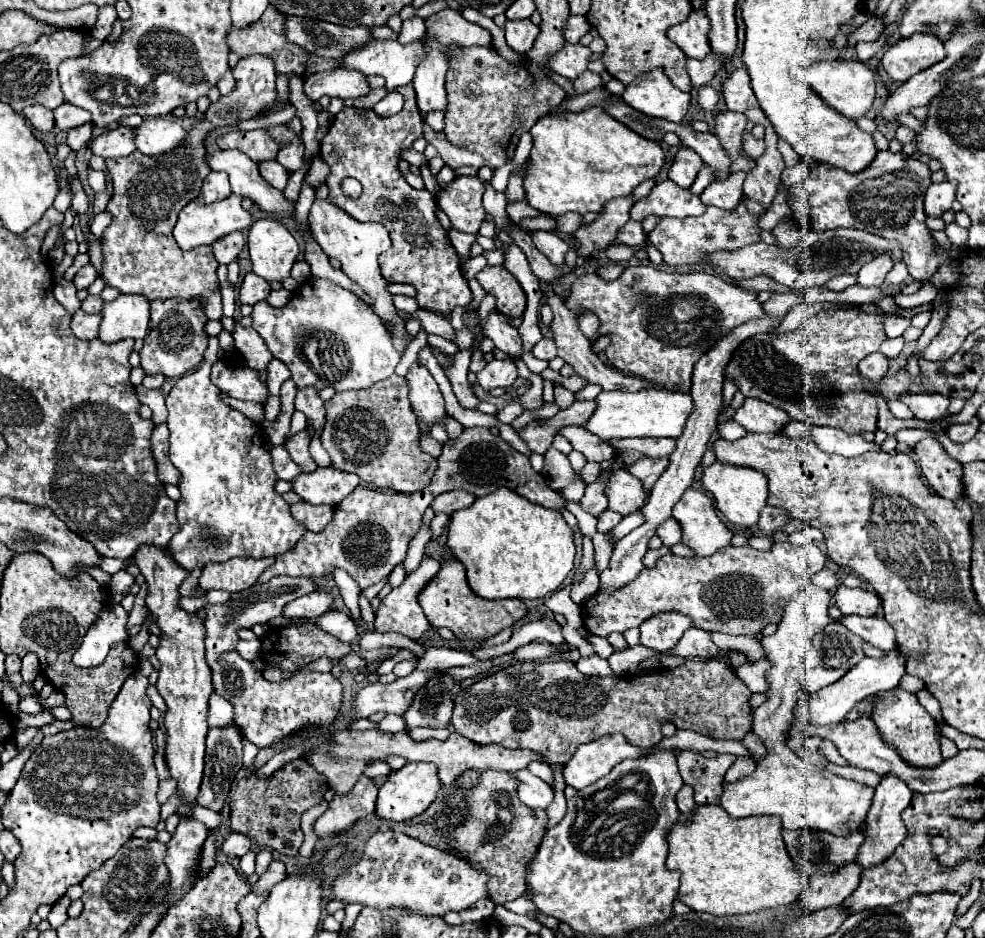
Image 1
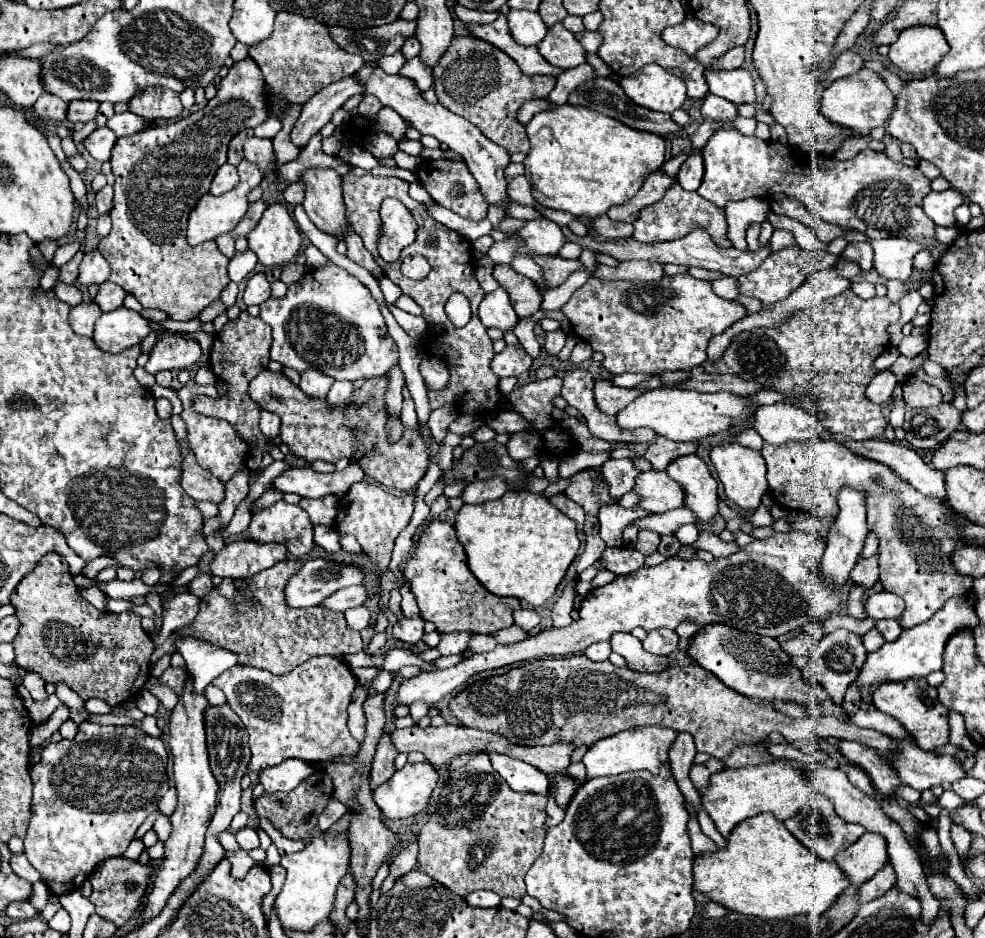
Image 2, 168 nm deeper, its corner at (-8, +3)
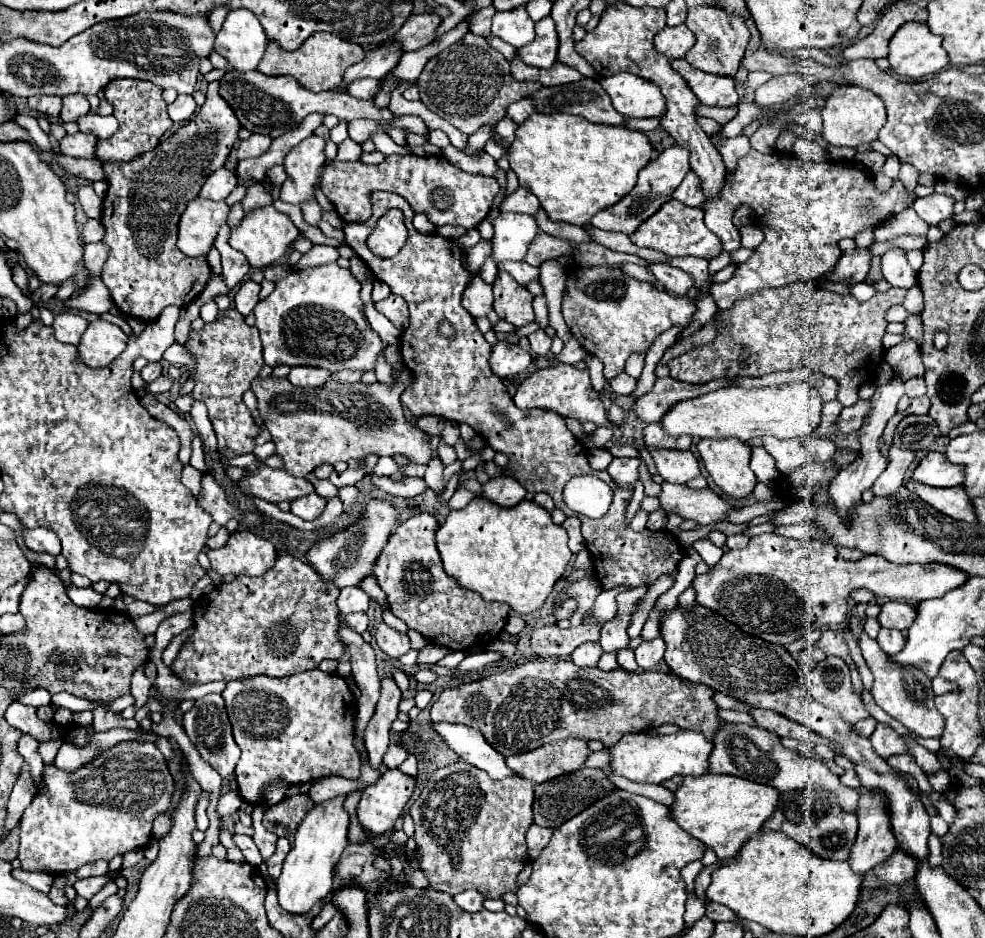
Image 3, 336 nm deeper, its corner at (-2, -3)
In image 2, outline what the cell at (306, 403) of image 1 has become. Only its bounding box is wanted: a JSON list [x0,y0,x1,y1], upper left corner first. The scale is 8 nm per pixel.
[300,369,334,397]

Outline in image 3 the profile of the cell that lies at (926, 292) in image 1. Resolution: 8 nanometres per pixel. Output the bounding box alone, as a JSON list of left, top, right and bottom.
[886,305,910,323]

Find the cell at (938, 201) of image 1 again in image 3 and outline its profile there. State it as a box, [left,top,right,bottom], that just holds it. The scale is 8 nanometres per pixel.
[914,193,954,225]

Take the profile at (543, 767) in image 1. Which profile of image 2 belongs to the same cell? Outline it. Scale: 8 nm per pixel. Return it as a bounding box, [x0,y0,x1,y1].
[544,799,564,829]

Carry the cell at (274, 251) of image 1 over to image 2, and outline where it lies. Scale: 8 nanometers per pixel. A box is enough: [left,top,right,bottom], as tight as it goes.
[248,205,302,267]

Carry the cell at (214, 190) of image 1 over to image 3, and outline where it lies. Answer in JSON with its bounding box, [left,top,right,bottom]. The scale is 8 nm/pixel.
[200,167,236,201]

